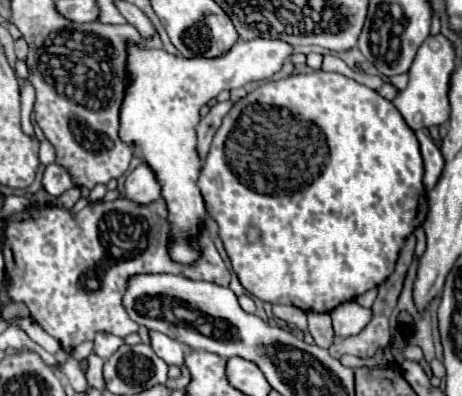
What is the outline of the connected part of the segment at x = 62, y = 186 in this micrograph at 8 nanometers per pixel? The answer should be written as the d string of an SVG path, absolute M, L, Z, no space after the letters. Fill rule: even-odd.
M49 164L43 174L43 188L51 196L61 196L65 190L75 188L75 182L71 180L71 174L61 164Z

